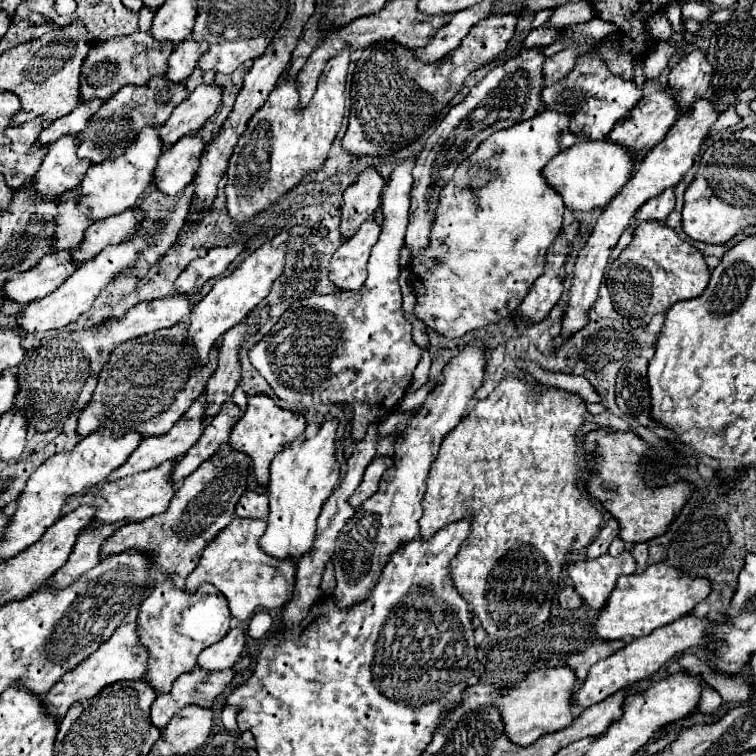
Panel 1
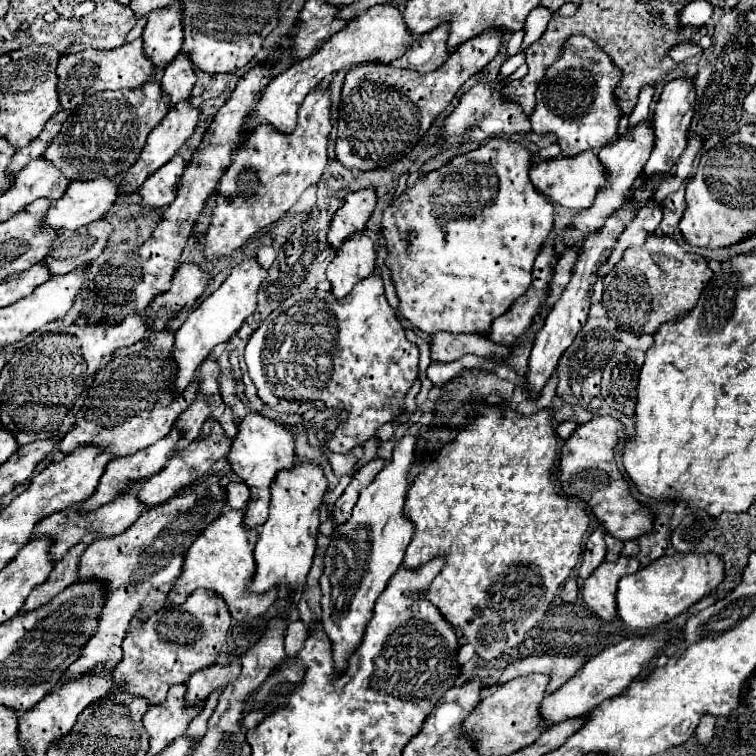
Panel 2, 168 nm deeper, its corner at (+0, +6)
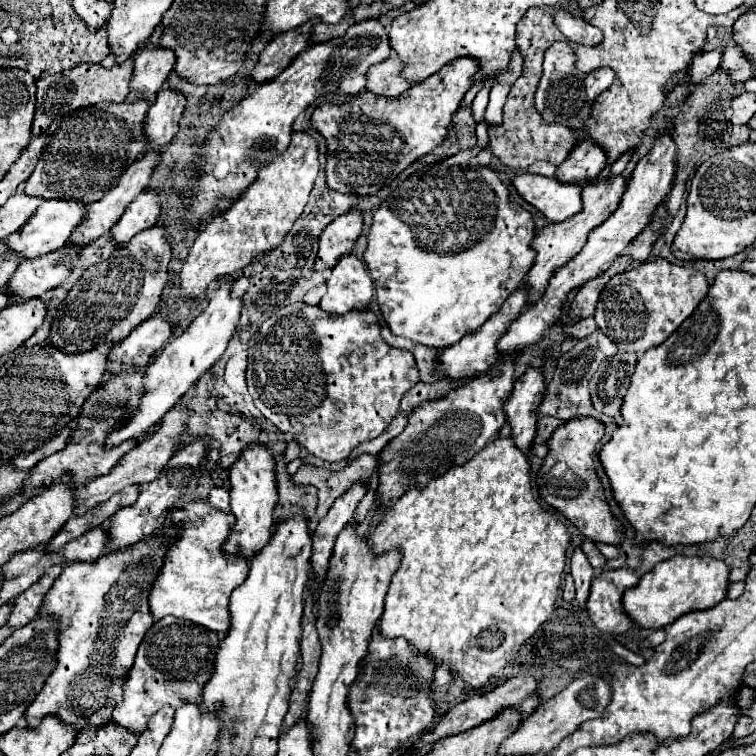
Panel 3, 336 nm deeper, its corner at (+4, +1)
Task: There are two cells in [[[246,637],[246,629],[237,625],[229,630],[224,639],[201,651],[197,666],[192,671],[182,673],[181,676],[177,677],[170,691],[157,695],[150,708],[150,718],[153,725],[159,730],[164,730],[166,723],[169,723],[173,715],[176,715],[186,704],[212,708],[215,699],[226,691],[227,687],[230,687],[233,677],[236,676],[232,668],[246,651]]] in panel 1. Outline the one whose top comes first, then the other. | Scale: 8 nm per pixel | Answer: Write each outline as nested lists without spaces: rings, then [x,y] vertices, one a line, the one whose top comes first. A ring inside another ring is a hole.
[[[233,627],[224,639],[201,651],[197,666],[208,671],[233,668],[246,651],[246,629]]]
[[[198,666],[182,673],[170,691],[157,695],[150,708],[151,722],[164,730],[166,723],[186,704],[212,708],[215,699],[230,687],[235,676],[232,668],[208,671]]]

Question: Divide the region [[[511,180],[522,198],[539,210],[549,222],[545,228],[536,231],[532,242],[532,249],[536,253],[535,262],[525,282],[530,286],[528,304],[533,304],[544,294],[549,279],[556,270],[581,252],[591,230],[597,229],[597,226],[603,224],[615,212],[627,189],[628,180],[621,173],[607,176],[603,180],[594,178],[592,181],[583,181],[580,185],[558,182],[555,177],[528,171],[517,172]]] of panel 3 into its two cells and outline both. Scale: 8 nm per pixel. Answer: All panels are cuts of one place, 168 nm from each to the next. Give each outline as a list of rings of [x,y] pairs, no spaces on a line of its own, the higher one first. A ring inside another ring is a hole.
[[[517,172],[513,186],[528,204],[533,205],[549,223],[563,222],[581,212],[582,185],[558,182],[557,178],[541,174]]]
[[[623,173],[607,176],[603,180],[594,178],[592,181],[583,181],[581,193],[583,207],[581,212],[570,216],[563,222],[548,223],[545,228],[536,231],[535,239],[532,242],[532,249],[536,253],[535,262],[525,281],[530,286],[528,304],[536,303],[541,298],[549,279],[556,273],[556,270],[575,258],[585,246],[591,230],[597,229],[597,226],[603,224],[615,212],[627,185],[628,180],[623,176]]]

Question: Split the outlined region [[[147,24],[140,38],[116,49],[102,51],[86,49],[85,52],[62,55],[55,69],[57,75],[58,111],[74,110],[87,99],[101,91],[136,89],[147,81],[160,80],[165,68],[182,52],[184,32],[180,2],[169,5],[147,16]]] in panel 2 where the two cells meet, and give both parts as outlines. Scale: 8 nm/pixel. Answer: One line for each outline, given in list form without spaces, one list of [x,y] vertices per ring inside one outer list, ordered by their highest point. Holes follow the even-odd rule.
[[[180,2],[151,12],[147,19],[140,38],[145,57],[153,63],[152,80],[160,80],[167,65],[182,52],[184,32]]]
[[[135,39],[116,49],[102,51],[86,49],[85,52],[62,55],[55,69],[57,75],[58,111],[74,110],[87,99],[101,91],[136,89],[139,91],[147,81],[152,80],[153,63],[145,57],[143,40]]]

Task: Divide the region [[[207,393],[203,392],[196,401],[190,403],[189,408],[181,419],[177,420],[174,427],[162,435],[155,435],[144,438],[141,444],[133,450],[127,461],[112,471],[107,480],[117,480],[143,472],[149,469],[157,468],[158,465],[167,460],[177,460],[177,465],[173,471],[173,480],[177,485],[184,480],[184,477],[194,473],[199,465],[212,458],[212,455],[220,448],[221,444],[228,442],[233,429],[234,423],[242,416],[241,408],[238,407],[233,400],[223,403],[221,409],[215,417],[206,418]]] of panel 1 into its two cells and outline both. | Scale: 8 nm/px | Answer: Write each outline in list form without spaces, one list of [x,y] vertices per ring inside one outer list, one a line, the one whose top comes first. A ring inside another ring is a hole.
[[[203,392],[196,401],[190,403],[189,408],[185,411],[185,414],[181,416],[181,419],[177,420],[174,427],[162,435],[155,435],[144,438],[141,444],[133,450],[131,456],[127,458],[127,461],[112,471],[107,480],[117,480],[132,475],[135,473],[143,472],[149,469],[157,468],[158,465],[164,463],[167,460],[178,460],[183,457],[189,449],[195,446],[195,443],[201,439],[201,435],[204,434],[207,424],[206,418],[206,405],[207,405],[207,393]]]
[[[233,400],[223,403],[219,413],[215,417],[207,419],[201,439],[177,460],[172,475],[174,483],[179,485],[184,477],[194,473],[203,461],[212,458],[212,455],[220,448],[219,446],[228,442],[234,423],[237,423],[241,416],[241,408],[233,403]]]

